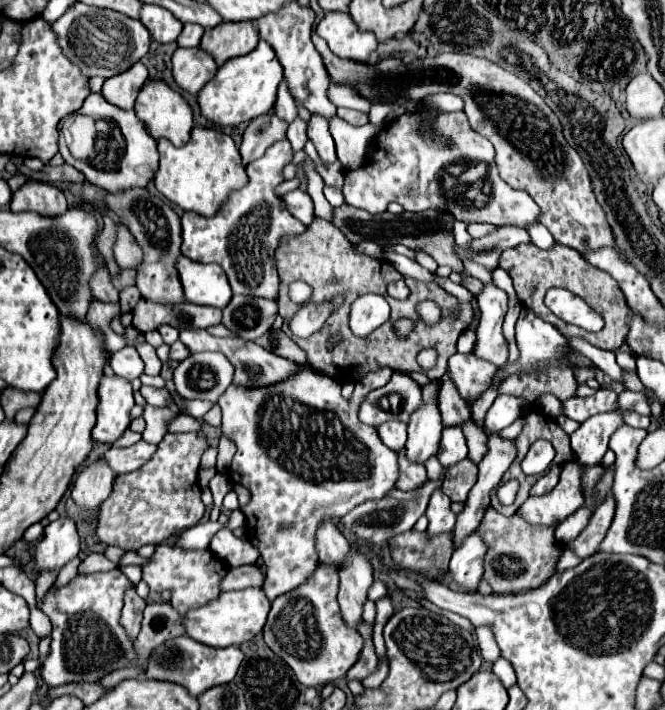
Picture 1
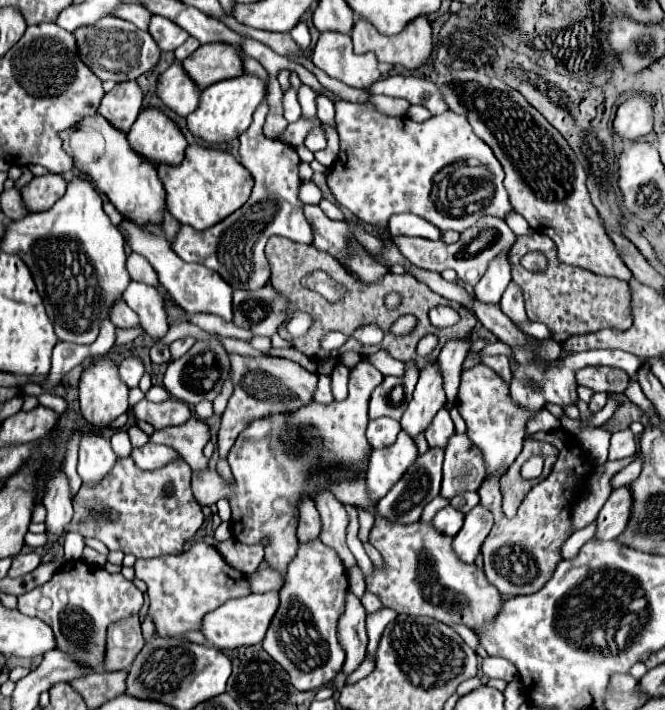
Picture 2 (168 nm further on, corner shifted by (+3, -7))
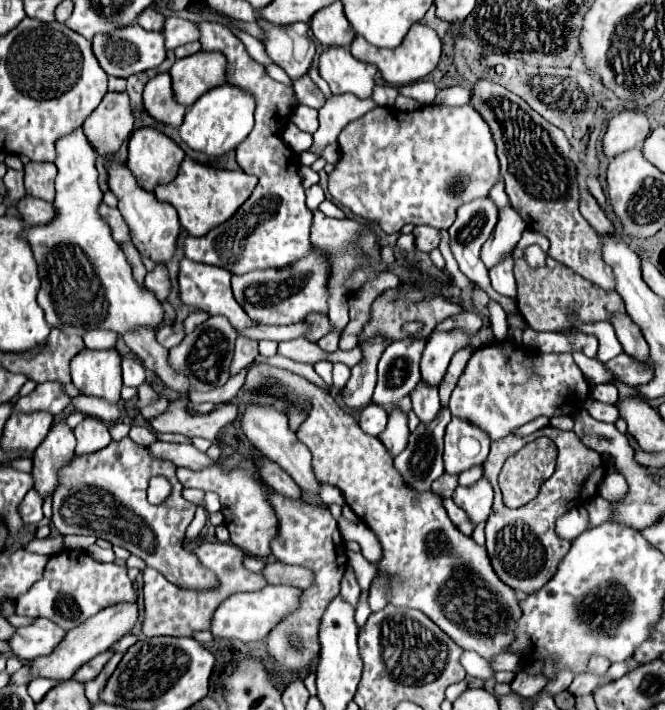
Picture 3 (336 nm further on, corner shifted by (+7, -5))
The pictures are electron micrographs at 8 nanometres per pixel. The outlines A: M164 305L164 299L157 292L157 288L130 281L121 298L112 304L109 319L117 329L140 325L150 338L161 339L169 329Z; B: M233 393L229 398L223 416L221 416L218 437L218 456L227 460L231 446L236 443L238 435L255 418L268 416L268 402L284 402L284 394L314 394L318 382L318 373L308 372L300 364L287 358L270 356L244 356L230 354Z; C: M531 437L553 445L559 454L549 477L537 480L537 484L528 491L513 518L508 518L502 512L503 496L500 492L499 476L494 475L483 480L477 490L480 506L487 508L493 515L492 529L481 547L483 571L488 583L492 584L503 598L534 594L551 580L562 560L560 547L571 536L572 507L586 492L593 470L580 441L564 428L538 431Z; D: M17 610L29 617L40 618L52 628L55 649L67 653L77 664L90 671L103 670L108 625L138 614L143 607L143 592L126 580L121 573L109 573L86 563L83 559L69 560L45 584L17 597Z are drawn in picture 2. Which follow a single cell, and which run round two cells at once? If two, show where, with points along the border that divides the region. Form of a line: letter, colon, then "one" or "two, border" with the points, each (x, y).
A: two, border (121, 296), (137, 316), (139, 324)
B: one
C: one
D: one

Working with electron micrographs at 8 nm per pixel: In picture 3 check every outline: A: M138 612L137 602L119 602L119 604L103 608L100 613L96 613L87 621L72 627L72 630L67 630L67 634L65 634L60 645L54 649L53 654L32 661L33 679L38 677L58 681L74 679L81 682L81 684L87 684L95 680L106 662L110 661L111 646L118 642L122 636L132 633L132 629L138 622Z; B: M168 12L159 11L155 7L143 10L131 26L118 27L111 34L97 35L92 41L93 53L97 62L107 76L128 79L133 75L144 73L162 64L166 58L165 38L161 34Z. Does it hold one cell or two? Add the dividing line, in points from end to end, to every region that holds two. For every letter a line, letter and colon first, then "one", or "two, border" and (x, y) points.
A: two, border (109, 650), (100, 652), (86, 661), (72, 675), (73, 678)
B: two, border (135, 23), (146, 30), (160, 32)

